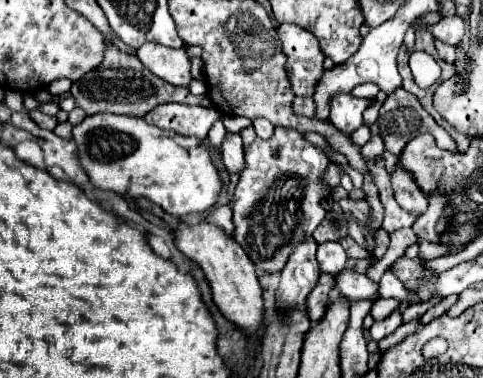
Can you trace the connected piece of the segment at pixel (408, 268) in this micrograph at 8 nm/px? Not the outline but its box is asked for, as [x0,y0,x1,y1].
[394,256,428,290]

